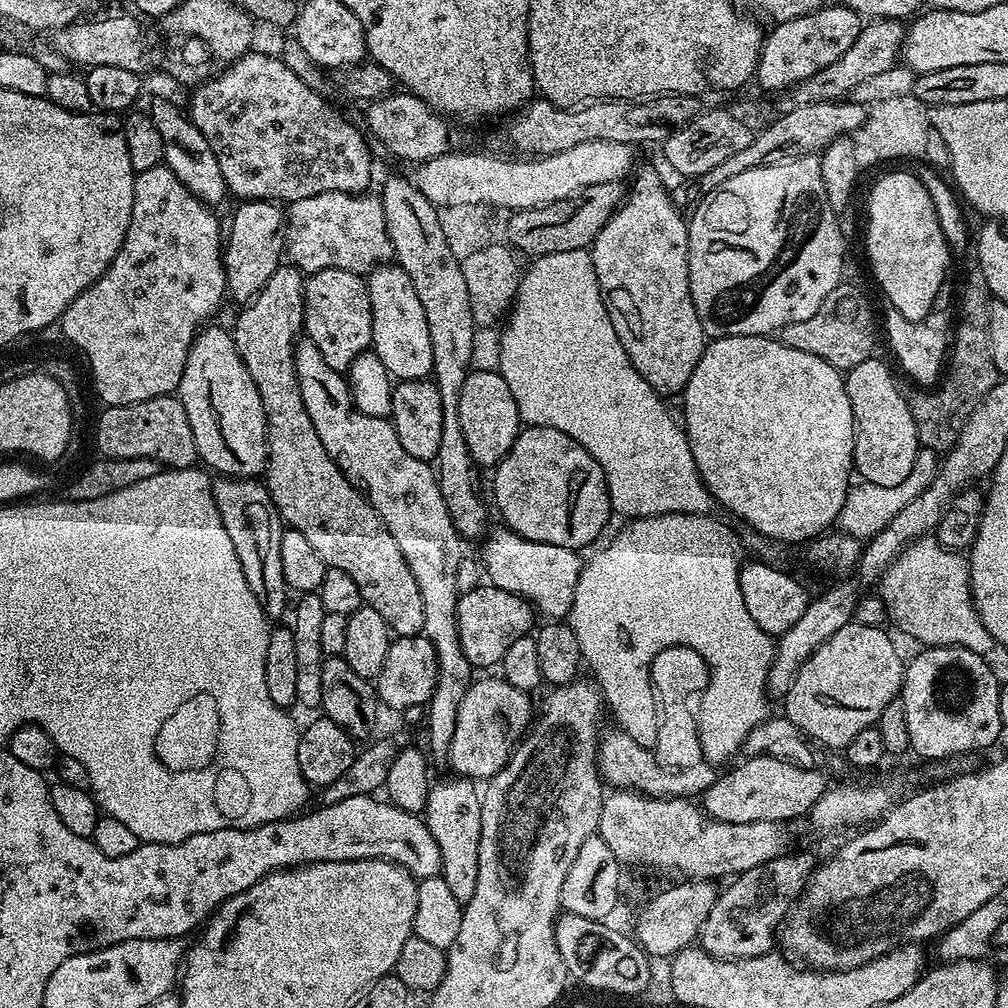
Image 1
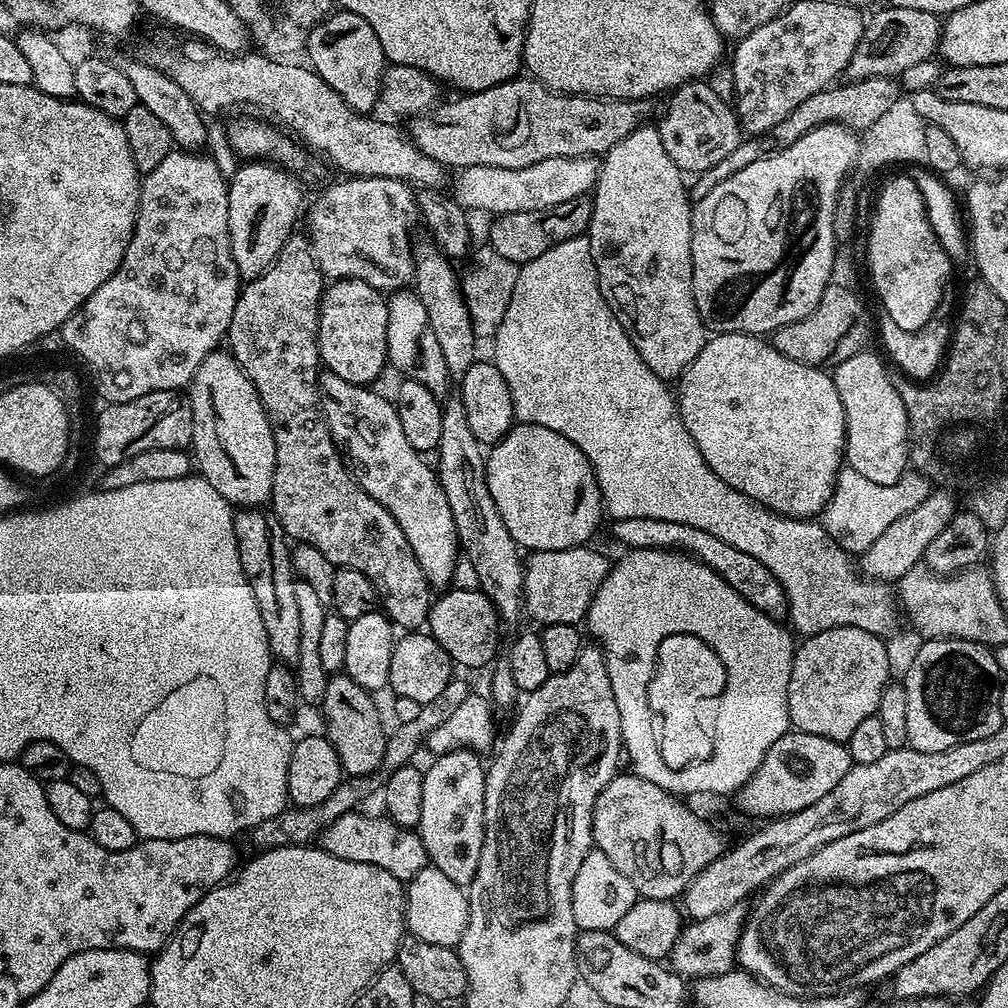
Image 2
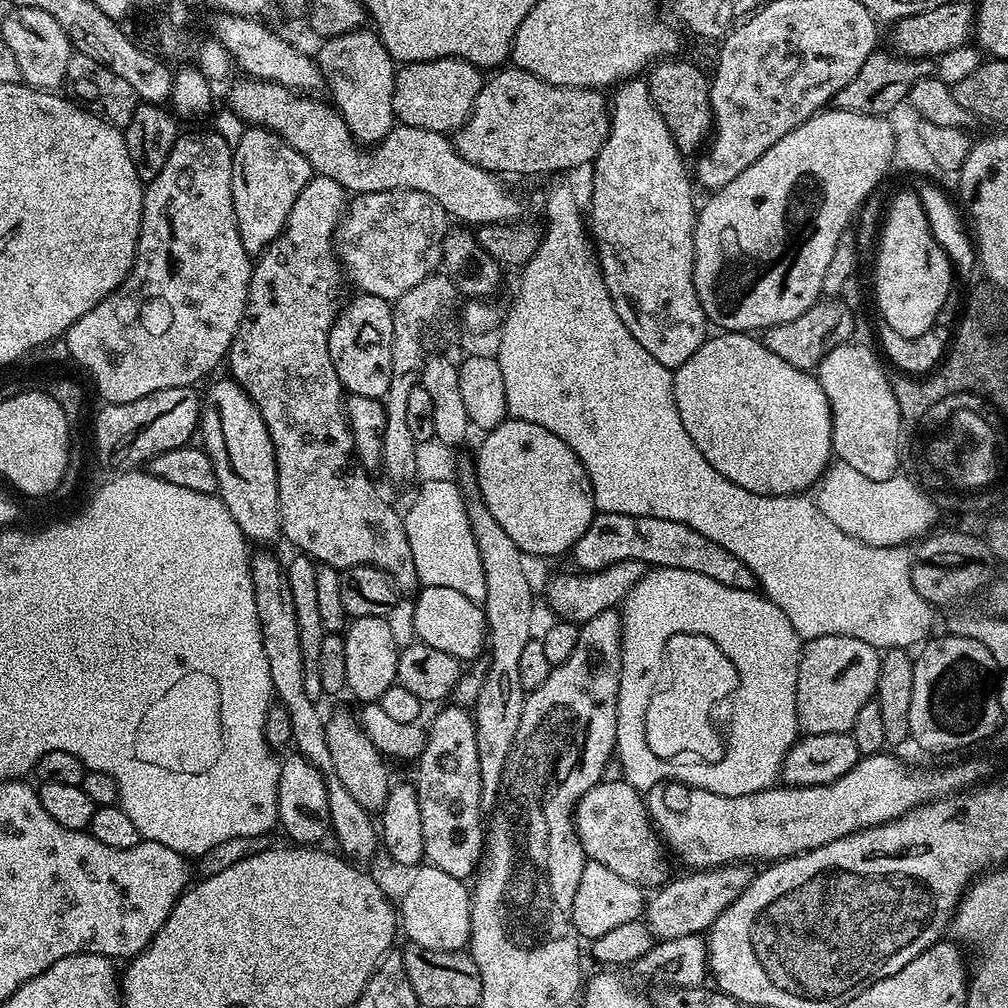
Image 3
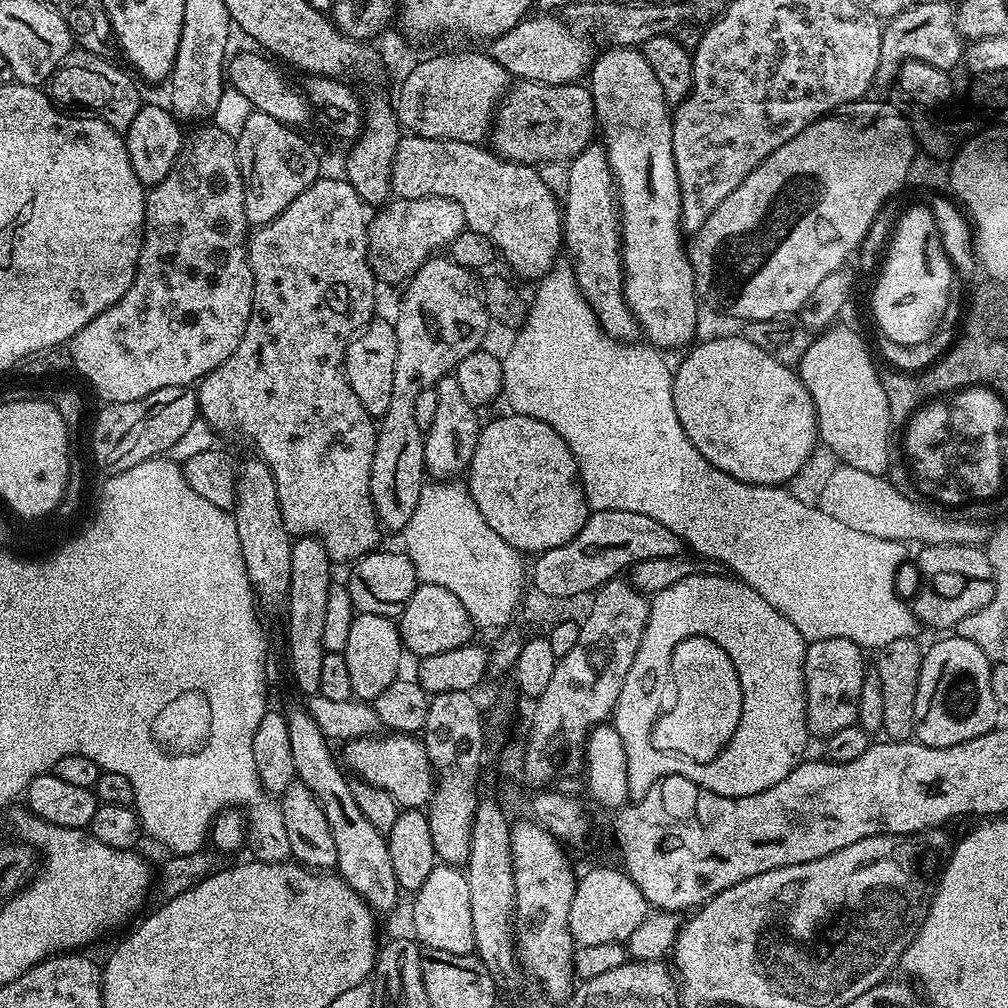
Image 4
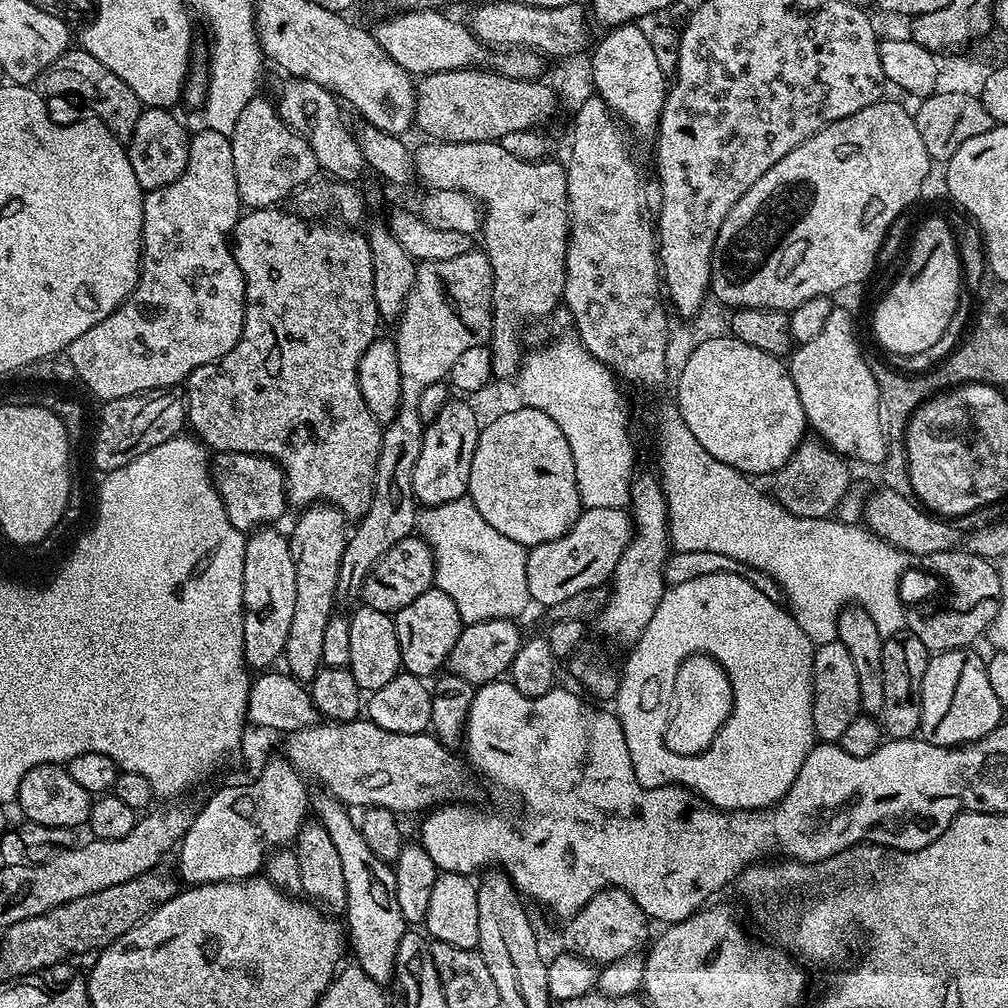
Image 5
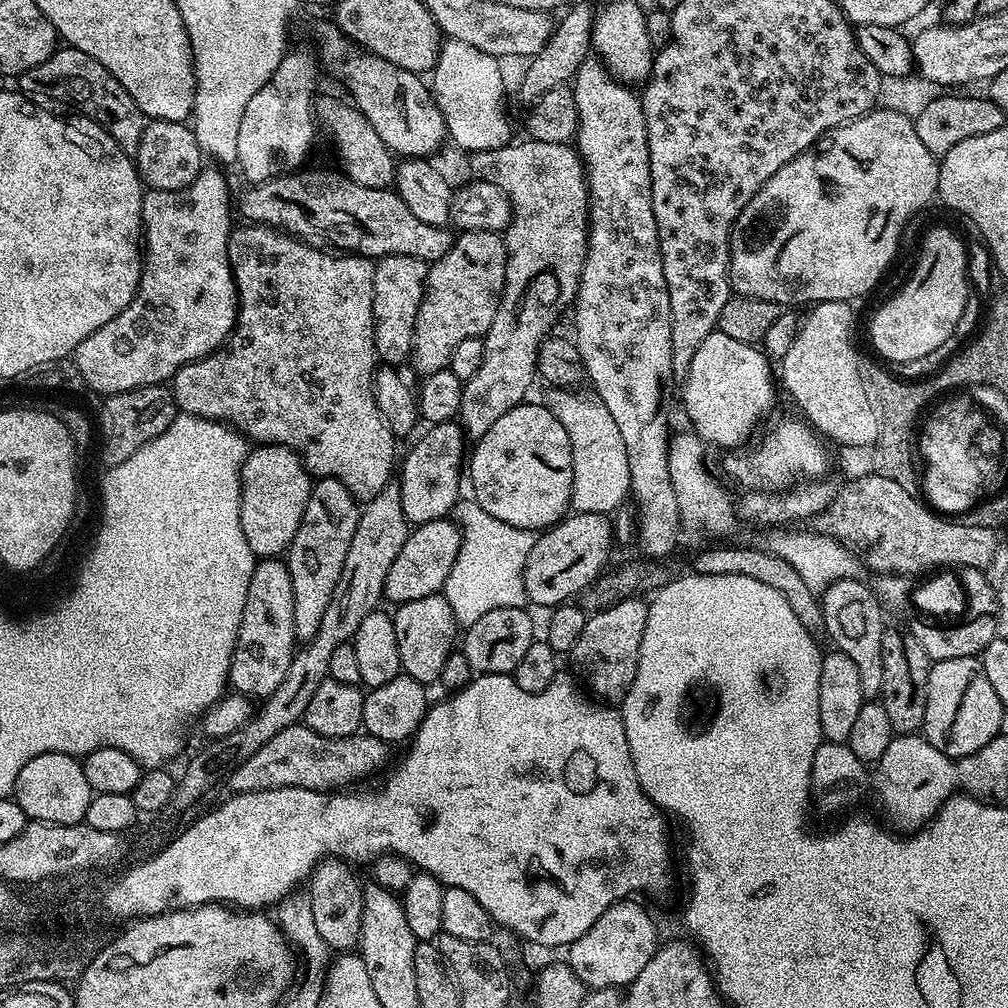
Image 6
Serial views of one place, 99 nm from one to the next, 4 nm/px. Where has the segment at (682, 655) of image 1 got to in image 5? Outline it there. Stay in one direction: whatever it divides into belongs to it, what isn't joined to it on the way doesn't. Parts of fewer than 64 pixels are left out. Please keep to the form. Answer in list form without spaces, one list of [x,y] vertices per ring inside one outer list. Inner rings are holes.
[[[704,653],[688,656],[675,675],[674,702],[677,704],[674,704],[674,711],[664,732],[664,744],[676,754],[696,756],[709,748],[732,712],[733,688],[729,676],[712,656]]]

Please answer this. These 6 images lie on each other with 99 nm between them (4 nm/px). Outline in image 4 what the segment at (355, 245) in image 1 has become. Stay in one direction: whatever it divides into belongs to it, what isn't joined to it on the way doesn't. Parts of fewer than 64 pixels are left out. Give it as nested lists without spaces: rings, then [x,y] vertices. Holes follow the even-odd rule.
[[[427,196],[413,200],[393,199],[379,209],[376,217],[371,217],[368,227],[368,265],[377,281],[403,285],[427,260],[433,259],[439,250],[448,244],[466,225],[462,208],[450,198]]]

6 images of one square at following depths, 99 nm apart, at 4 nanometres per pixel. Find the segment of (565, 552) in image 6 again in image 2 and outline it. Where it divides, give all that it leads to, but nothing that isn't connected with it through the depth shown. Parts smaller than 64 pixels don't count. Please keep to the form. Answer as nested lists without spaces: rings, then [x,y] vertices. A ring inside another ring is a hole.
[[[626,518],[615,521],[611,526],[613,538],[618,543],[625,544],[625,549],[664,548],[668,552],[691,556],[694,560],[709,564],[727,584],[734,586],[734,590],[742,594],[742,598],[746,598],[746,602],[750,602],[750,606],[762,610],[762,614],[787,617],[788,595],[786,590],[782,590],[778,578],[774,578],[774,574],[770,574],[770,570],[766,570],[766,566],[762,566],[758,558],[745,554],[735,546],[726,546],[726,542],[714,538],[714,534],[706,534],[706,530],[694,530],[694,526],[682,526],[682,522],[662,522],[654,518]]]

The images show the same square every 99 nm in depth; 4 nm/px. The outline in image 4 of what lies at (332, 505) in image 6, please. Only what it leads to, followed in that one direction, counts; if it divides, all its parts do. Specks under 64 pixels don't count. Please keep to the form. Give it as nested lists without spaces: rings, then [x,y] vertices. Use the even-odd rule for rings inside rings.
[[[315,536],[293,539],[290,554],[290,586],[288,587],[288,668],[296,688],[305,697],[315,696],[320,690],[324,643],[322,629],[326,627],[326,594],[334,582],[334,562],[326,554],[322,542]]]

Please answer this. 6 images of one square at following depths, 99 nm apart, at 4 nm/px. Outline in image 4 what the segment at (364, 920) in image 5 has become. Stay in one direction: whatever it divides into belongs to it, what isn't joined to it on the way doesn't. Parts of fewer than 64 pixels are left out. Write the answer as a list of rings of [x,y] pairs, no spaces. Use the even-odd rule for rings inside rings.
[[[304,710],[289,711],[287,718],[296,780],[314,794],[318,806],[322,806],[322,814],[326,814],[326,822],[330,822],[330,834],[334,834],[334,850],[338,850],[335,871],[372,907],[373,912],[383,914],[394,911],[398,889],[394,866],[390,866],[390,850],[385,833],[374,830],[374,826],[370,826],[368,819],[362,815],[362,810],[358,810],[349,777],[337,753],[336,756],[332,753],[333,745],[328,737],[318,730],[314,718]]]

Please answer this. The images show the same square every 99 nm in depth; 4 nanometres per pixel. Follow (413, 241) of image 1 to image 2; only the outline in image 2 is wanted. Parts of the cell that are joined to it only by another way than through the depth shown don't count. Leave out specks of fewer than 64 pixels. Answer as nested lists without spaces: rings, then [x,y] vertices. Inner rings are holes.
[[[426,242],[426,244],[417,243],[415,245],[412,257],[416,263],[416,274],[414,277],[414,291],[416,297],[422,302],[422,306],[426,306],[426,318],[430,318],[430,330],[434,334],[434,338],[438,342],[438,347],[442,350],[443,357],[446,358],[446,370],[449,377],[459,378],[466,374],[466,370],[470,370],[470,366],[475,364],[477,359],[475,356],[476,334],[474,327],[471,325],[470,311],[464,301],[464,294],[461,288],[461,277],[457,274],[452,266],[453,261],[445,256],[436,244]],[[452,394],[443,401],[442,404],[442,438],[438,438],[438,446],[434,453],[435,459],[440,459],[438,463],[438,475],[440,478],[440,485],[442,490],[446,490],[446,502],[450,502],[450,514],[454,514],[454,526],[456,527],[456,537],[460,540],[460,551],[463,559],[470,562],[470,566],[474,566],[474,571],[478,573],[478,582],[480,583],[479,591],[486,594],[486,598],[490,598],[490,602],[496,607],[496,614],[501,621],[508,622],[508,620],[516,620],[525,611],[524,604],[524,576],[525,567],[522,565],[522,558],[520,562],[521,549],[514,542],[514,538],[510,538],[510,530],[506,530],[506,522],[502,522],[502,518],[498,514],[498,510],[494,506],[494,498],[490,498],[490,490],[486,486],[486,474],[484,473],[484,465],[486,463],[486,452],[482,447],[478,438],[474,438],[474,430],[470,430],[470,422],[466,422],[466,406],[460,401],[459,395]]]

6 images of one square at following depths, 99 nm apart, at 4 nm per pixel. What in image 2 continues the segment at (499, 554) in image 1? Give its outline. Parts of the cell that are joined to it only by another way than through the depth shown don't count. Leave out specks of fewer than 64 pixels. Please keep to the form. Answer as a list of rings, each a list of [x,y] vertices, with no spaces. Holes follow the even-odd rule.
[[[587,545],[570,550],[538,551],[531,553],[528,559],[524,576],[525,613],[542,626],[581,623],[612,565],[611,559]]]

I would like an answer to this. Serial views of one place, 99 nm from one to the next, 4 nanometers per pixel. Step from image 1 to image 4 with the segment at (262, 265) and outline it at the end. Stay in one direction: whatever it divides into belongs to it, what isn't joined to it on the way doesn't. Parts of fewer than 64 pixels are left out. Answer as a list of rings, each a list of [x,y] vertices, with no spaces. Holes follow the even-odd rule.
[[[253,111],[242,126],[242,134],[234,137],[238,170],[244,187],[244,216],[249,225],[269,224],[302,190],[306,190],[321,175],[316,152],[299,136],[295,127],[270,118],[270,114]]]

